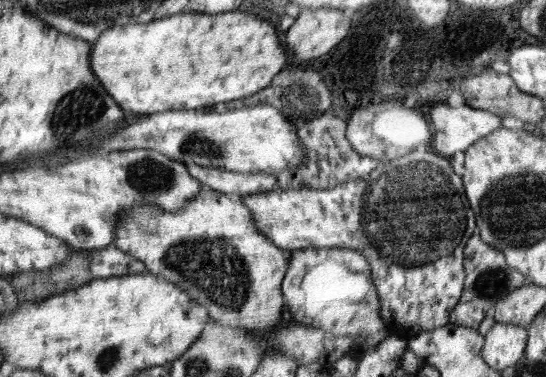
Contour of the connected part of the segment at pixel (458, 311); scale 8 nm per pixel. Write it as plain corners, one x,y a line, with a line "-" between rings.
472,235
470,241
466,243
466,249
463,251
463,268
465,269
465,280
462,295
450,311
449,323
476,331
484,321
486,313
494,307
498,300
528,283
525,276
509,267
504,253
490,247
490,244
480,239
480,235

